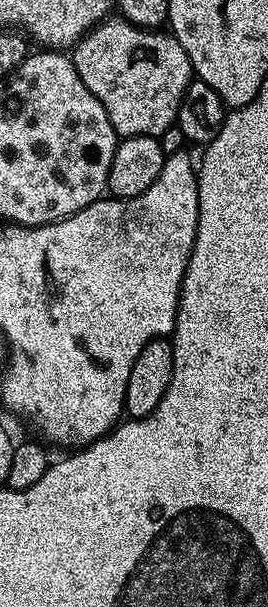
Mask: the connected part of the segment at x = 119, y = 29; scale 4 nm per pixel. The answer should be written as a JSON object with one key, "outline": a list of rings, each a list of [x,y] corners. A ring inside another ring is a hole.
{"outline":[[[124,18],[113,19],[102,20],[77,41],[71,52],[73,65],[79,78],[83,78],[83,86],[103,102],[103,110],[107,110],[107,118],[111,118],[111,126],[118,137],[147,135],[160,138],[167,129],[176,125],[181,99],[195,76],[187,50],[183,50],[168,31],[140,28]]]}

